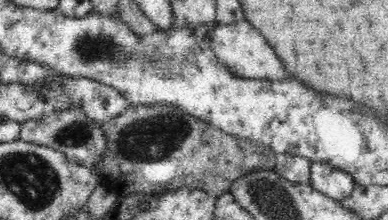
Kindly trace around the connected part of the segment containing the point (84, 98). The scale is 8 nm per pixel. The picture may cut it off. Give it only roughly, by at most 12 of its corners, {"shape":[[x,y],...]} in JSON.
{"shape":[[70,78],[51,109],[82,109],[103,122],[129,105],[110,86]]}

